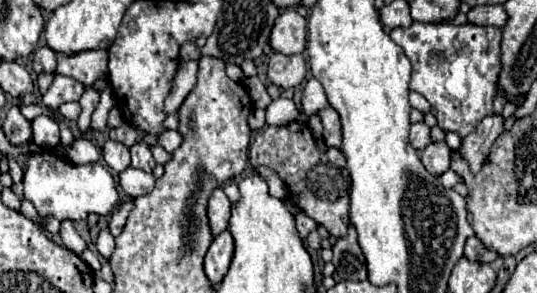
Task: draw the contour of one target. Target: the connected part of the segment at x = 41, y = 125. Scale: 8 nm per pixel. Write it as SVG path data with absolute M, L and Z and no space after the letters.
M38 116L32 120L32 132L34 132L34 144L44 148L54 148L60 144L60 130L58 124L48 116Z

